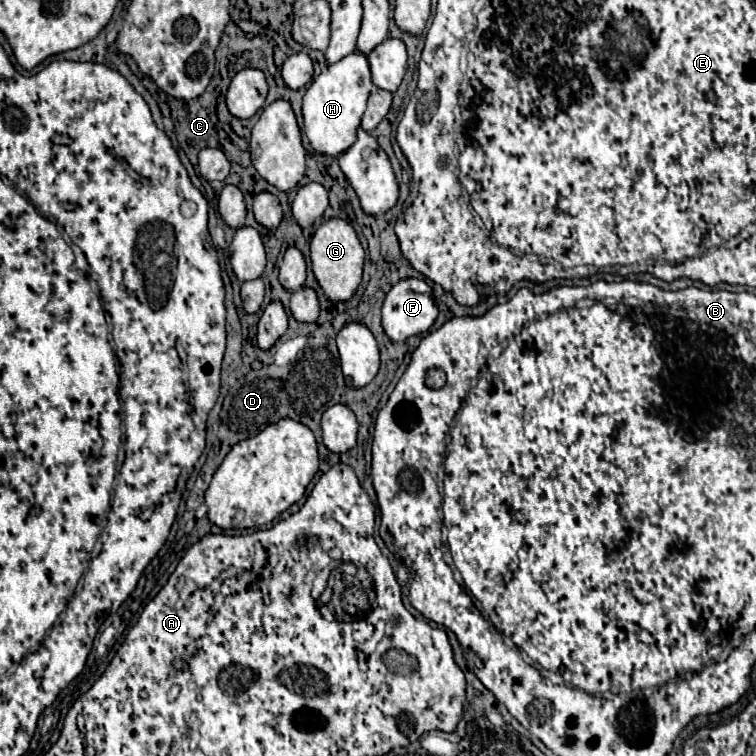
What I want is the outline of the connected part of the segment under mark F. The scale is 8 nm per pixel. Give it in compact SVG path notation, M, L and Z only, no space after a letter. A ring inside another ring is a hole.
M414 277L398 281L388 291L384 305L382 305L382 327L392 341L406 341L412 335L426 333L432 327L436 317L438 317L438 307L432 295L432 287L426 281L414 279Z

